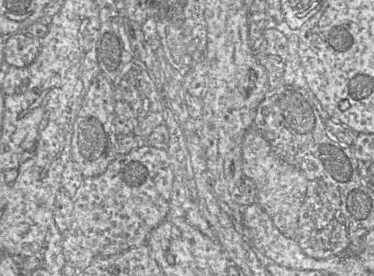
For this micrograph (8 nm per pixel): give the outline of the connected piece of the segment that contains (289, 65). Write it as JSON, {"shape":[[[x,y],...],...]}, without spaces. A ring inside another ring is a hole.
{"shape":[[[295,33],[288,37],[288,53],[283,74],[283,83],[285,85],[293,85],[303,89],[316,107],[320,116],[324,120],[330,118],[316,95],[308,86],[299,55],[299,35]]]}

